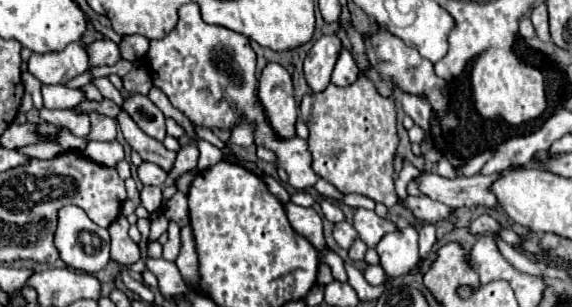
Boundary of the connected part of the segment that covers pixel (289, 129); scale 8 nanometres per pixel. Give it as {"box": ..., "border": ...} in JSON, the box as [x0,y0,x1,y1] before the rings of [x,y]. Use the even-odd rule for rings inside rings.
{"box":[259,63,297,137],"border":[[[267,63],[259,77],[259,101],[279,137],[295,137],[297,103],[293,99],[291,75],[279,63]]]}

